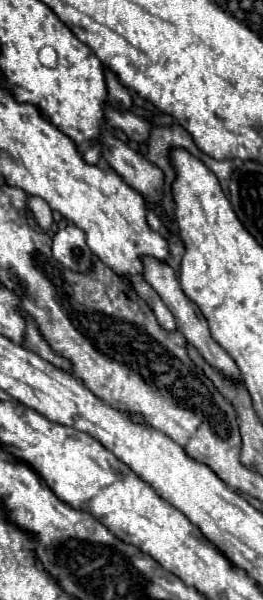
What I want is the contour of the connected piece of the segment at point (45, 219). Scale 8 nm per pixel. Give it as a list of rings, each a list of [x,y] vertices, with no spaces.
[[[29,197],[29,211],[35,215],[39,227],[43,231],[49,231],[53,225],[53,213],[47,201],[43,201],[41,197]]]

